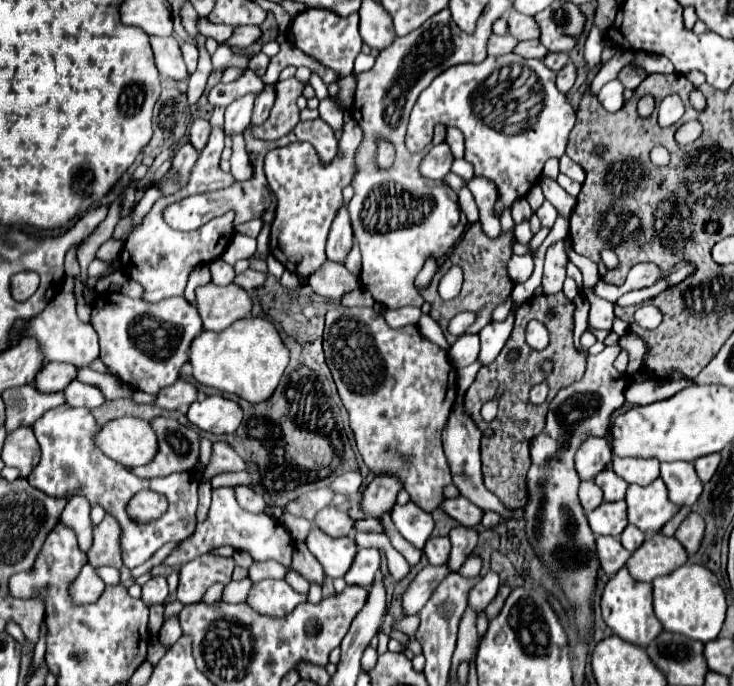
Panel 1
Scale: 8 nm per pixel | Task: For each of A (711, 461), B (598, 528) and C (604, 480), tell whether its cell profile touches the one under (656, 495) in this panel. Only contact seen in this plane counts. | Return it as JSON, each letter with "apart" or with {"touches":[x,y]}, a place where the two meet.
{"A":"apart","B":{"touches":[626,511]},"C":{"touches":[625,491]}}

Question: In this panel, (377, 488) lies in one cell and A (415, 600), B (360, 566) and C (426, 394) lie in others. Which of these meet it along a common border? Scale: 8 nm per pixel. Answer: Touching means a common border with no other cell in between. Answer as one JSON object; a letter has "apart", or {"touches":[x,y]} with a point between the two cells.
{"A":"apart","B":"apart","C":{"touches":[395,475]}}

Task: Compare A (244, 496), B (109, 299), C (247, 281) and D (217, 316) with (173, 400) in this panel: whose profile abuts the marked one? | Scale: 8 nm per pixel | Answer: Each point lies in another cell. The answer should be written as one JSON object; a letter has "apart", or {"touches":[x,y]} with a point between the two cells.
{"A":"apart","B":{"touches":[167,386]},"C":"apart","D":"apart"}

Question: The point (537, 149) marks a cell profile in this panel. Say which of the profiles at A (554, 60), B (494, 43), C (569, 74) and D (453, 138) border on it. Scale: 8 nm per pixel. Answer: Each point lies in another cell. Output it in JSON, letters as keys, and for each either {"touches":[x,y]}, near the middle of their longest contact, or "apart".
{"A":{"touches":[548,67]},"B":{"touches":[500,55]},"C":{"touches":[556,86]},"D":{"touches":[463,137]}}

